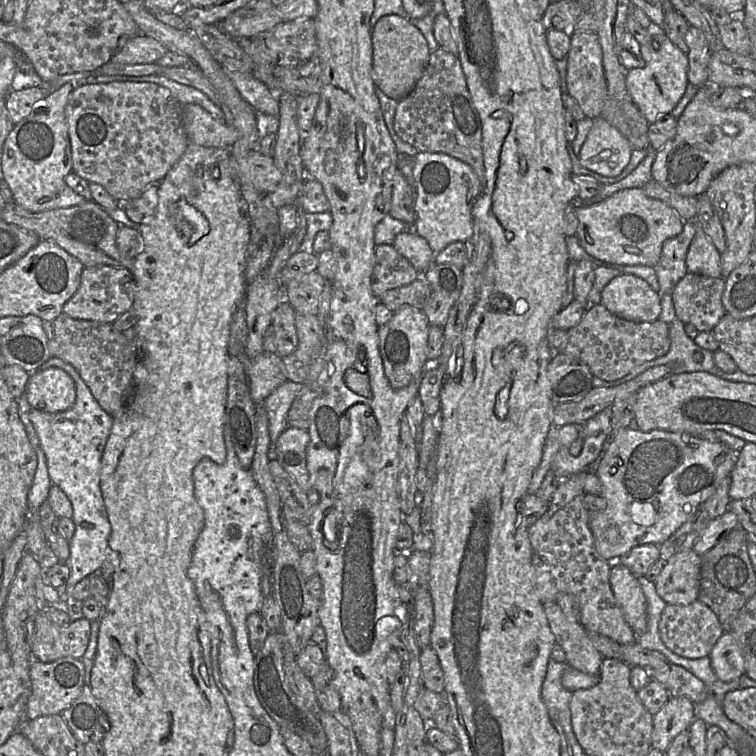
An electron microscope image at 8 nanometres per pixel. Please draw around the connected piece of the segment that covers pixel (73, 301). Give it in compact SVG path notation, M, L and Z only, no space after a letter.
M84 267L80 285L75 294L64 304L62 313L78 319L112 324L124 312L132 308L134 281L131 272L124 267Z

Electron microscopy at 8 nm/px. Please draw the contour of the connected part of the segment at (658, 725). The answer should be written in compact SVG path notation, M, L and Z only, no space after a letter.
M670 697L653 716L651 746L665 753L673 739L688 730L693 720L693 702L686 697Z

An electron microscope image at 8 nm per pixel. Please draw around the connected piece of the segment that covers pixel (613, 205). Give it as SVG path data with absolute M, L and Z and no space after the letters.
M627 188L620 190L604 200L589 206L577 206L575 205L574 199L572 201L572 206L575 207L576 216L578 218L578 228L575 235L578 238L580 245L591 257L611 265L646 265L653 268L659 261L663 243L667 239L680 234L684 225L684 220L680 217L675 209L666 205L662 201L646 196L641 188Z

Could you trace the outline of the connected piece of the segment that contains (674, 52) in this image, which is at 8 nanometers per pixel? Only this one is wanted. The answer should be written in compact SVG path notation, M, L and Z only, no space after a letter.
M666 34L659 35L657 37L659 43L659 49L654 49L651 44L641 44L641 55L645 61L643 68L632 68L626 72L626 86L632 97L633 102L639 108L645 119L649 124L654 123L658 117L670 114L671 111L678 104L682 96L684 95L688 85L688 57L685 52L674 45Z

